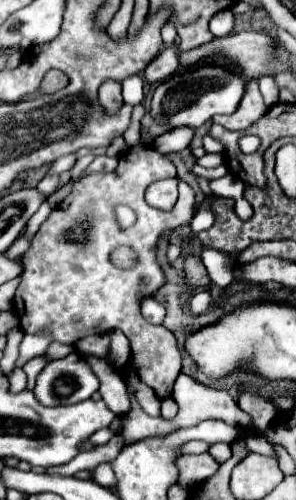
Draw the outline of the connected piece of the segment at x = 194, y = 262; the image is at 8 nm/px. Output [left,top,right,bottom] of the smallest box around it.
[184,257,210,287]

